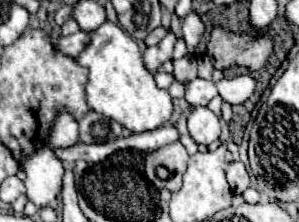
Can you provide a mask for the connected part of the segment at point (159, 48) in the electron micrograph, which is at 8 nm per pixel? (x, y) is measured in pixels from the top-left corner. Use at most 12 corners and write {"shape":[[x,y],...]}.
{"shape":[[174,32],[146,48],[144,66],[156,74],[164,60],[172,60]]}

